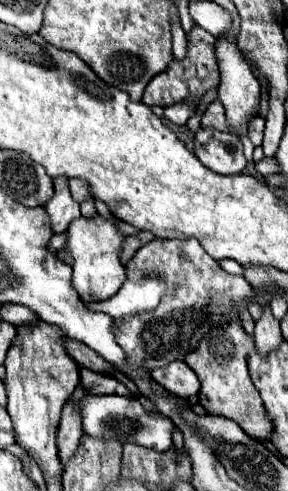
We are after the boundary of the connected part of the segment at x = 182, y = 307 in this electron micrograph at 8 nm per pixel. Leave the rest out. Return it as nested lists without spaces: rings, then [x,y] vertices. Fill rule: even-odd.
[[[155,238],[145,244],[129,260],[129,278],[159,276],[167,284],[167,292],[155,312],[139,312],[131,320],[113,320],[115,340],[123,348],[129,364],[143,364],[147,370],[167,366],[185,356],[195,346],[189,344],[193,332],[211,314],[233,314],[239,302],[253,300],[255,292],[243,276],[225,272],[195,238],[161,240]]]

